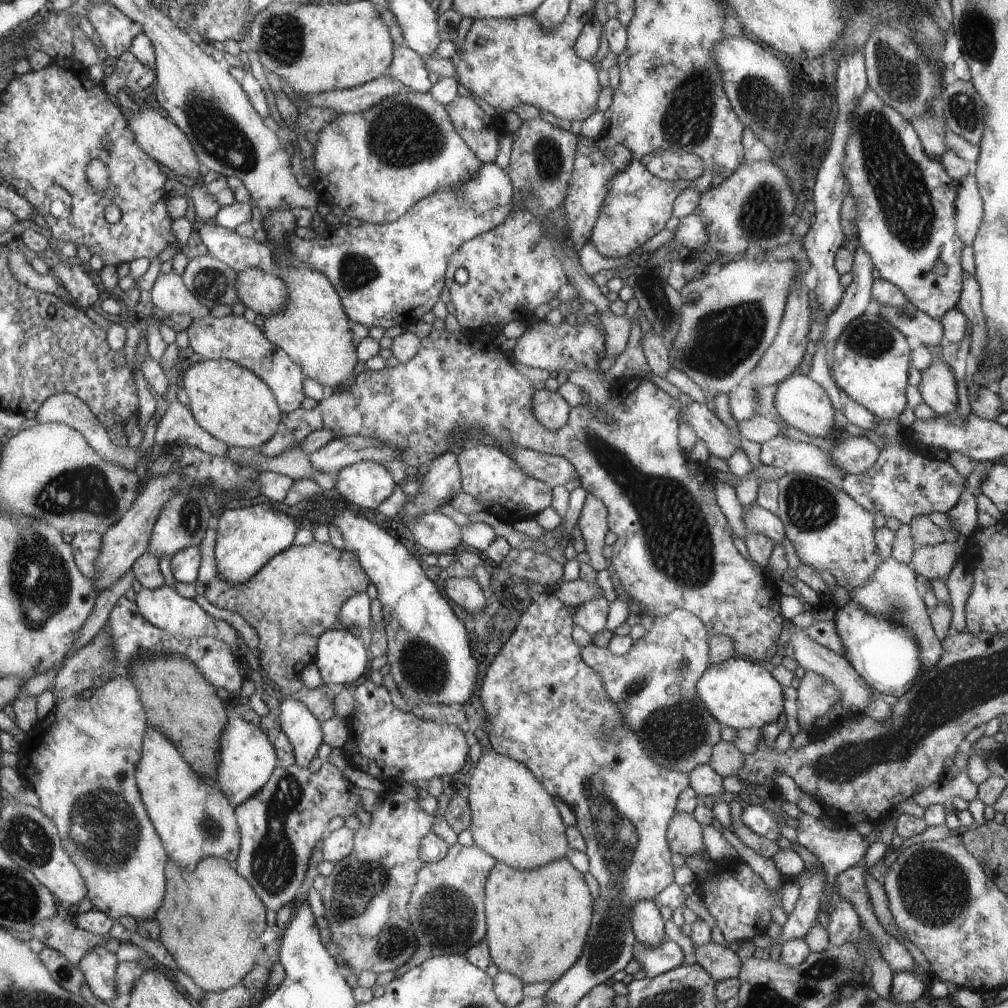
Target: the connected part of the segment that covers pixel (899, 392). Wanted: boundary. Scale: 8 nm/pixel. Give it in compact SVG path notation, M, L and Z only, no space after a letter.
M862 314L854 318L842 330L842 334L834 342L828 357L831 376L842 393L855 400L866 410L870 410L874 416L889 421L898 419L900 414L906 410L904 392L907 392L906 378L908 378L908 374L906 372L908 372L908 364L910 364L910 348L902 333L895 325L890 324L889 320L884 320L883 316Z

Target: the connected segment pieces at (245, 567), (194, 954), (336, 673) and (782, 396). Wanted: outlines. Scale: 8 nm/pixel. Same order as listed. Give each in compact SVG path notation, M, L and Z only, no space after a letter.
M246 506L238 510L222 508L218 520L212 521L216 533L214 546L214 562L218 570L218 578L228 584L244 584L262 568L272 556L292 546L296 538L296 524L290 516L278 510L258 506Z
M205 856L194 870L186 870L168 862L166 877L167 892L155 919L162 929L159 940L177 962L176 967L204 992L224 992L242 984L243 979L256 966L256 954L260 956L264 950L264 944L258 936L266 930L266 908L260 902L258 893L227 860L213 856Z
M329 630L319 636L314 663L325 686L342 688L366 674L368 652L360 639L343 630Z
M792 374L781 383L777 384L776 388L776 417L782 418L788 426L792 426L800 432L804 432L809 436L835 437L839 432L836 426L834 406L830 404L828 394L824 392L824 388L816 382L812 382L808 375L800 376Z

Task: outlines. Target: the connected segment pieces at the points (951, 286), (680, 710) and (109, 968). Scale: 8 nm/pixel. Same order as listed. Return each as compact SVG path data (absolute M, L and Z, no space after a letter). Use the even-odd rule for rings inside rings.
M870 87L856 102L850 116L850 136L846 140L844 154L844 176L850 184L849 195L855 197L858 204L858 246L872 258L872 264L878 268L881 278L898 285L910 304L940 322L947 312L958 308L956 304L960 300L964 282L960 255L965 244L956 234L958 181L948 176L939 160L926 156L913 124L895 108L890 108ZM936 264L944 264L946 272L938 274L934 270Z
M676 609L653 619L652 628L624 655L616 656L592 643L582 648L583 659L603 677L608 698L640 738L648 758L662 768L688 776L696 766L709 765L716 744L723 741L722 724L704 708L696 692L696 684L710 664L709 637L700 618Z
M113 946L92 948L77 966L87 977L87 984L94 996L107 1005L116 998L115 976L119 961Z

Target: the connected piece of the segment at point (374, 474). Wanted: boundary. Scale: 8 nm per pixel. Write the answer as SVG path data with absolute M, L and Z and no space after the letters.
M362 461L339 470L334 488L354 509L376 510L398 490L398 484L385 465Z

